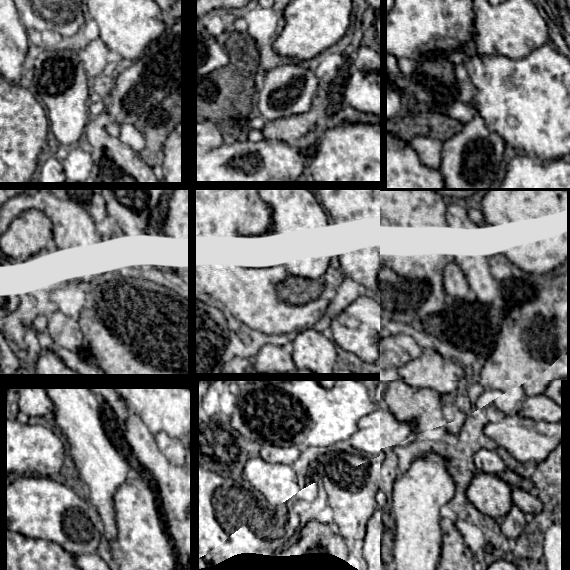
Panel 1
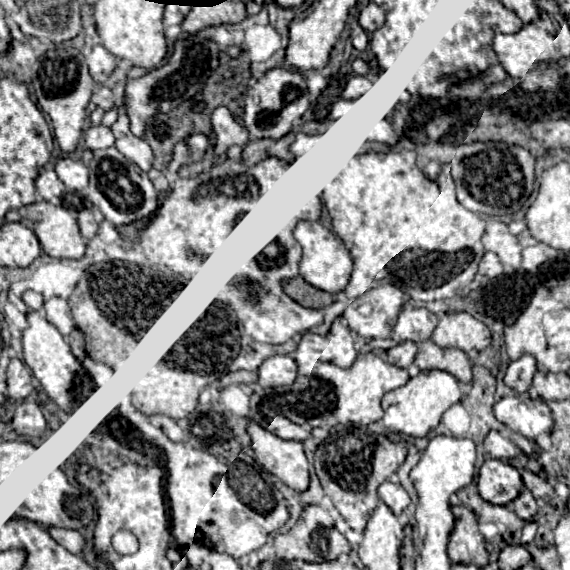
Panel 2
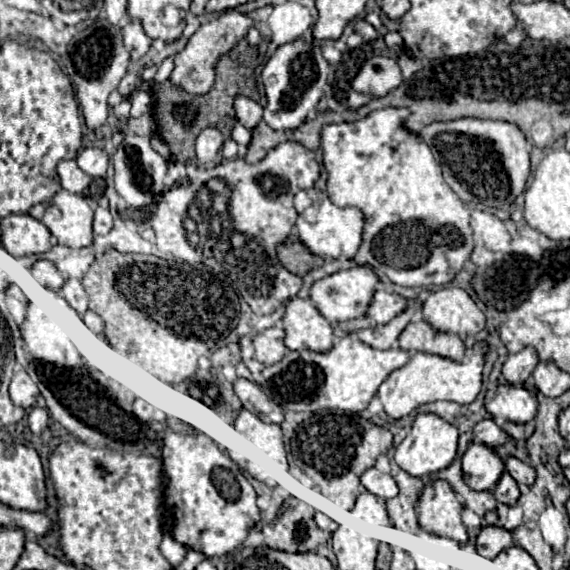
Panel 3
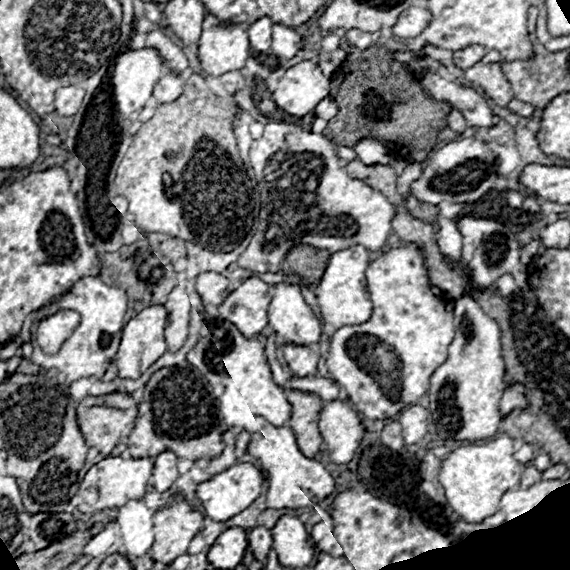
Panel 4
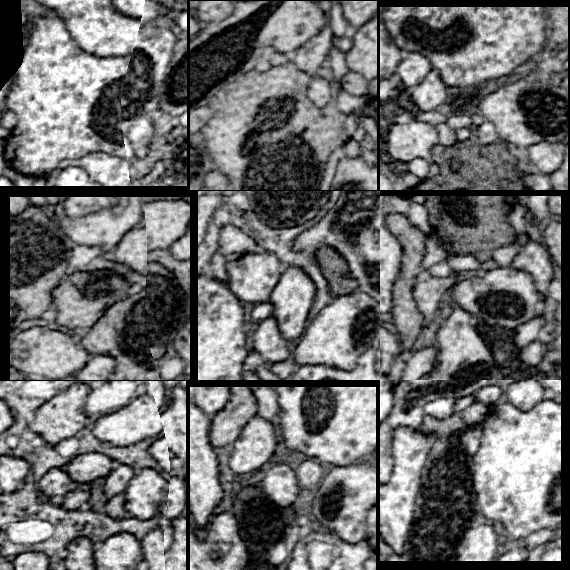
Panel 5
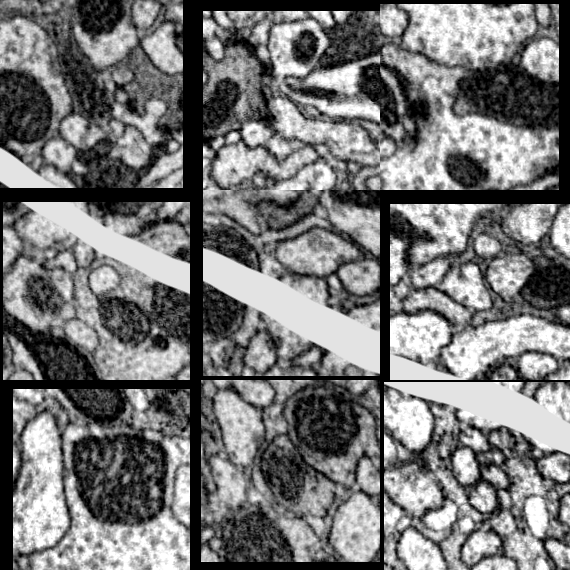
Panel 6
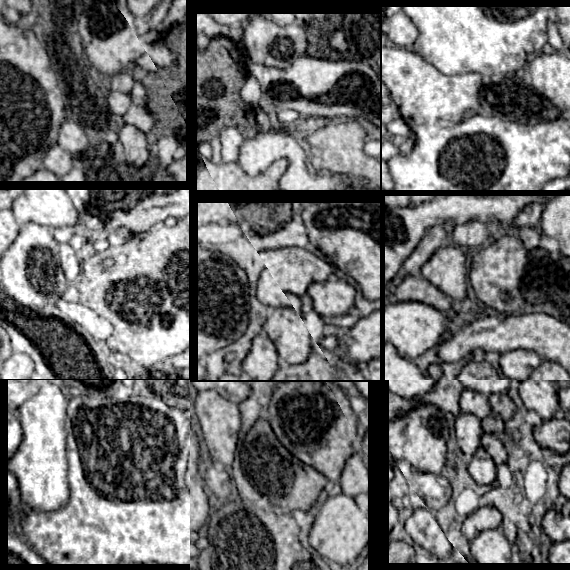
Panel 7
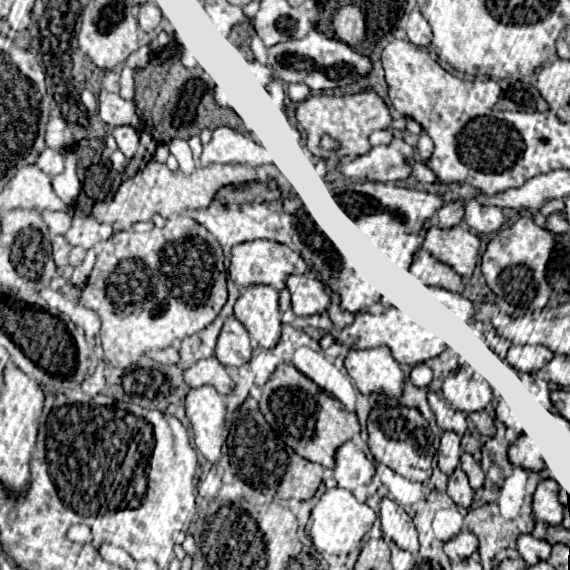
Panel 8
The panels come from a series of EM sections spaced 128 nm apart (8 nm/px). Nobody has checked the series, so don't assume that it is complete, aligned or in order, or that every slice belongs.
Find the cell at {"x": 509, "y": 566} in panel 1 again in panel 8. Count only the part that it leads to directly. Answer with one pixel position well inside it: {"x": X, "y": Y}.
{"x": 466, "y": 545}

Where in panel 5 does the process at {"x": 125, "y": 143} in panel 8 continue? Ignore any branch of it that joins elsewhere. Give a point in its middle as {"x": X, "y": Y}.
{"x": 404, "y": 143}

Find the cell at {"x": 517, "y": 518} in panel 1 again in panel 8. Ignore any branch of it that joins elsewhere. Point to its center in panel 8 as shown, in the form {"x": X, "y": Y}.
{"x": 460, "y": 490}

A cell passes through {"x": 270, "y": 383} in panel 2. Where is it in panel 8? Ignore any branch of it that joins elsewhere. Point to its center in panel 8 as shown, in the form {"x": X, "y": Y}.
{"x": 234, "y": 348}

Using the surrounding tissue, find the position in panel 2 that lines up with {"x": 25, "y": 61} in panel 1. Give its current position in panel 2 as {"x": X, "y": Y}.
{"x": 23, "y": 75}

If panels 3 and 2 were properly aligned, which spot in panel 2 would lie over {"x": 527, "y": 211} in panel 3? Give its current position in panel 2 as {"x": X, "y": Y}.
{"x": 540, "y": 226}

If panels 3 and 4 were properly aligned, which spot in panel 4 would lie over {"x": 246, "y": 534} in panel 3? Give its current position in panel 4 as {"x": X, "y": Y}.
{"x": 64, "y": 386}

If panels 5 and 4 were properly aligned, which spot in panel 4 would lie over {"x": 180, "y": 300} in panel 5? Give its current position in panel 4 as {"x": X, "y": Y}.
{"x": 210, "y": 377}

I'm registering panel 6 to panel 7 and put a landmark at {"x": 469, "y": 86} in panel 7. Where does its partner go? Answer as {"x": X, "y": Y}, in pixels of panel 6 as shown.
{"x": 465, "y": 80}

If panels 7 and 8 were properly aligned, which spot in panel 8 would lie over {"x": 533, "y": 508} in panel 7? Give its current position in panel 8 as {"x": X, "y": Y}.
{"x": 511, "y": 537}

